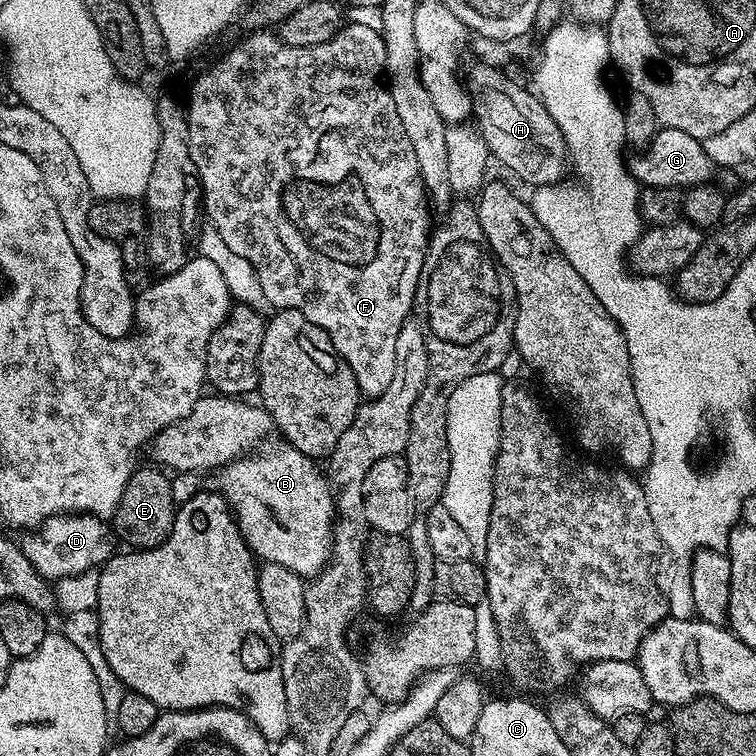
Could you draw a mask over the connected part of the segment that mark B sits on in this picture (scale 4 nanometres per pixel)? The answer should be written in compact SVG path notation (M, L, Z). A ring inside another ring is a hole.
M289 443L281 445L281 448L272 448L269 452L260 450L225 464L218 472L219 491L232 507L240 535L261 561L286 566L286 570L294 570L294 574L311 578L332 559L336 502L321 465L319 468L313 457L302 455Z

